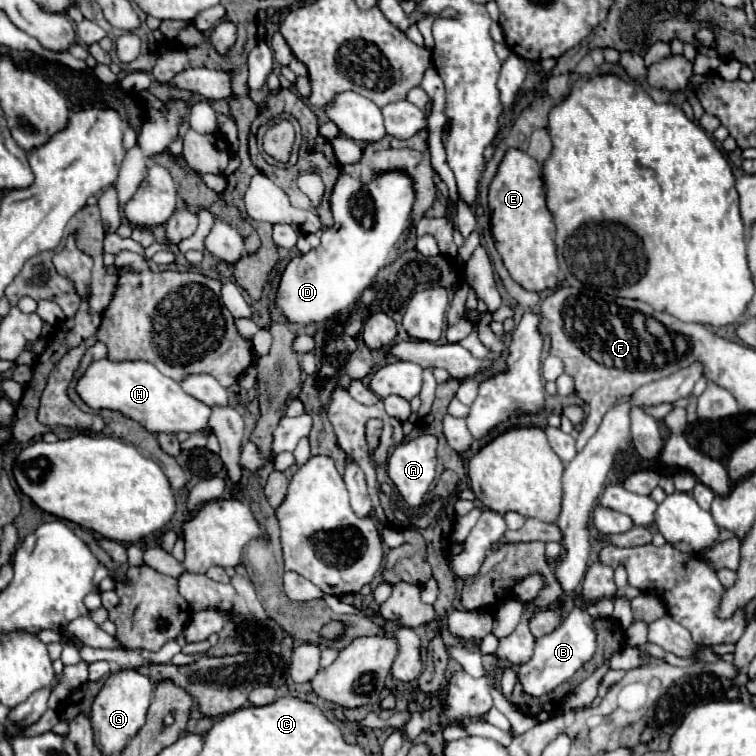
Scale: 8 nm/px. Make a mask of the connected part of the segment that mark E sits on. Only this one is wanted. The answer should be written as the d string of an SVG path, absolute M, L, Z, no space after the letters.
M506 150L496 176L488 188L488 208L492 212L492 236L506 270L526 290L546 290L558 286L558 260L554 246L554 222L546 208L542 166L524 150Z

